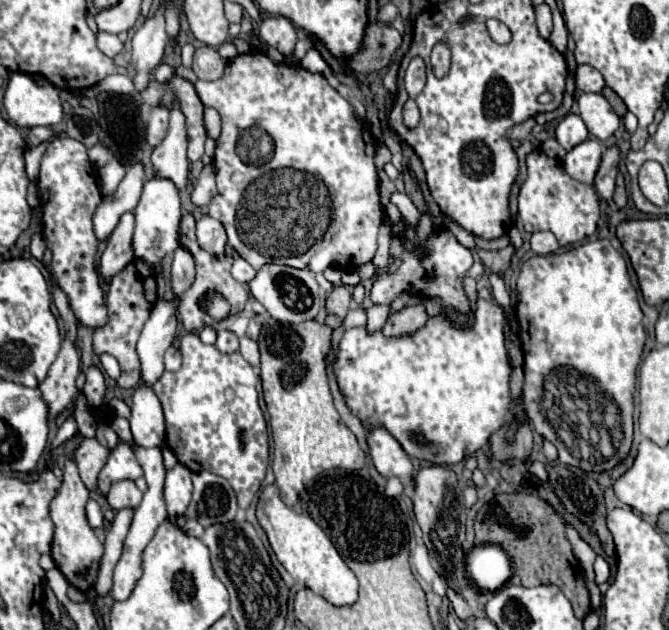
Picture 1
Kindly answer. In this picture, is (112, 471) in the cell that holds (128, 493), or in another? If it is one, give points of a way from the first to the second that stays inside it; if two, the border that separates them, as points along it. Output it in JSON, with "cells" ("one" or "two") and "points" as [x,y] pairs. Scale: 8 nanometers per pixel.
{"cells":"two","points":[[104,499],[108,496],[108,493],[110,492],[110,489],[112,488],[113,484],[119,483],[123,480],[135,481]]}

